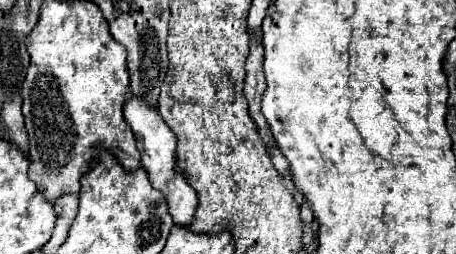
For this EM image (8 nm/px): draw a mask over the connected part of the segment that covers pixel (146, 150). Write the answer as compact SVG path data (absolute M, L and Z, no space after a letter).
M129 98L125 102L123 114L125 114L125 120L129 122L129 126L131 126L133 134L135 134L137 148L141 152L141 166L147 170L151 186L165 194L165 200L167 200L167 206L169 206L169 214L173 216L175 224L177 226L189 226L191 220L195 218L197 194L183 180L183 176L177 170L177 162L175 162L175 134L169 130L169 126L163 122L163 118L153 108L145 106L137 98Z

